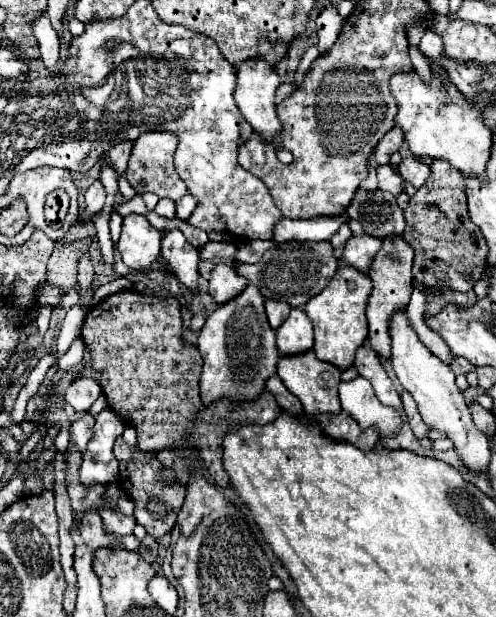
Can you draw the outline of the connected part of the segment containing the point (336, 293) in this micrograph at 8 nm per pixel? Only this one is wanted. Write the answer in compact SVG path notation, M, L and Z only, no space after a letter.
M344 264L336 270L336 274L328 282L326 290L322 290L322 294L314 296L304 306L306 316L314 324L314 338L316 338L314 354L318 360L330 362L330 364L338 366L340 370L346 370L354 364L356 350L364 344L364 340L368 336L366 302L370 296L370 288L372 288L372 282L364 272Z

